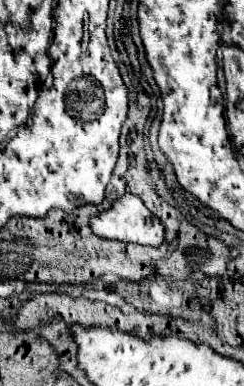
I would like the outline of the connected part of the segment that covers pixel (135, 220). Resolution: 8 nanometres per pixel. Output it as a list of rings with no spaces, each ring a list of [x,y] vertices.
[[[123,195],[111,203],[111,209],[89,219],[89,227],[97,237],[125,243],[157,247],[165,239],[165,229],[157,217],[149,213],[137,195]]]

